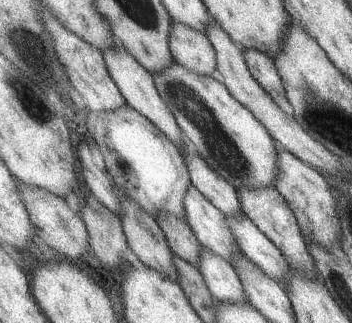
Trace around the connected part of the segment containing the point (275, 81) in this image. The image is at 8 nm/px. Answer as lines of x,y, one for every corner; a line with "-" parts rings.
243,49
243,55
250,74
267,93
279,92
285,96
284,85
275,69
273,58
256,49

